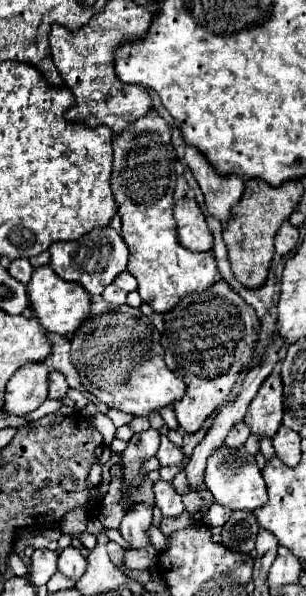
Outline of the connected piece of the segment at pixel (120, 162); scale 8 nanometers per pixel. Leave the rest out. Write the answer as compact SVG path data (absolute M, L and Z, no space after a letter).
M145 115L133 121L125 131L113 135L113 175L111 175L111 189L115 203L119 205L121 215L121 237L129 247L129 265L127 271L135 275L139 281L139 295L145 303L149 303L157 313L165 313L173 309L173 303L177 299L193 293L193 291L205 291L205 287L211 287L219 277L217 263L211 251L207 253L195 253L179 245L177 229L175 229L175 217L173 217L173 189L175 189L175 169L173 161L177 161L177 153L171 147L171 125L157 117L157 115Z

